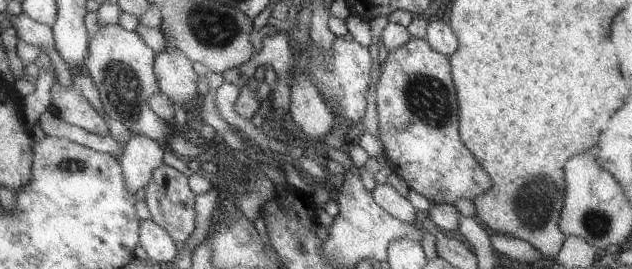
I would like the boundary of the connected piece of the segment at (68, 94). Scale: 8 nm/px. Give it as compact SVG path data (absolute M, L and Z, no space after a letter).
M56 77L56 83L54 87L52 87L51 95L51 109L55 111L55 115L58 115L60 118L63 118L64 121L66 121L67 123L80 127L85 131L91 132L92 134L97 134L100 136L110 135L108 125L103 119L102 115L99 115L99 113L92 108L92 105L89 103L89 101L86 100L85 97L80 94L76 87L62 87L57 83Z

